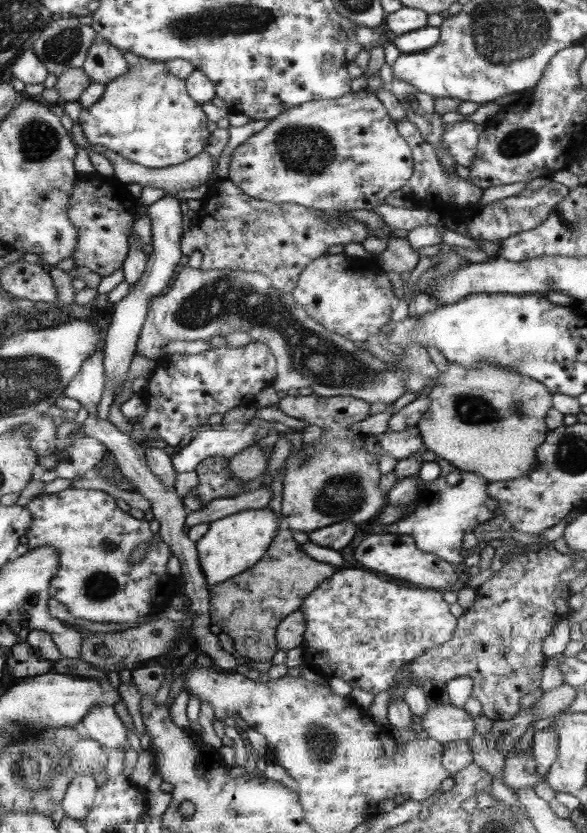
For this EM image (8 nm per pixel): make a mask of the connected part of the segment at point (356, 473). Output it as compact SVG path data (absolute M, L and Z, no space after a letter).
M316 394L303 396L287 395L279 400L278 407L288 417L295 417L308 424L316 424L323 428L324 434L311 445L303 445L300 451L294 451L286 459L282 468L284 480L282 480L282 518L285 527L296 532L312 534L316 530L324 529L340 522L354 522L356 525L371 520L382 508L386 506L386 496L378 488L382 472L379 470L379 458L369 453L359 442L363 438L362 433L352 431L352 424L366 420L371 415L371 403L354 398L353 396L318 396Z

